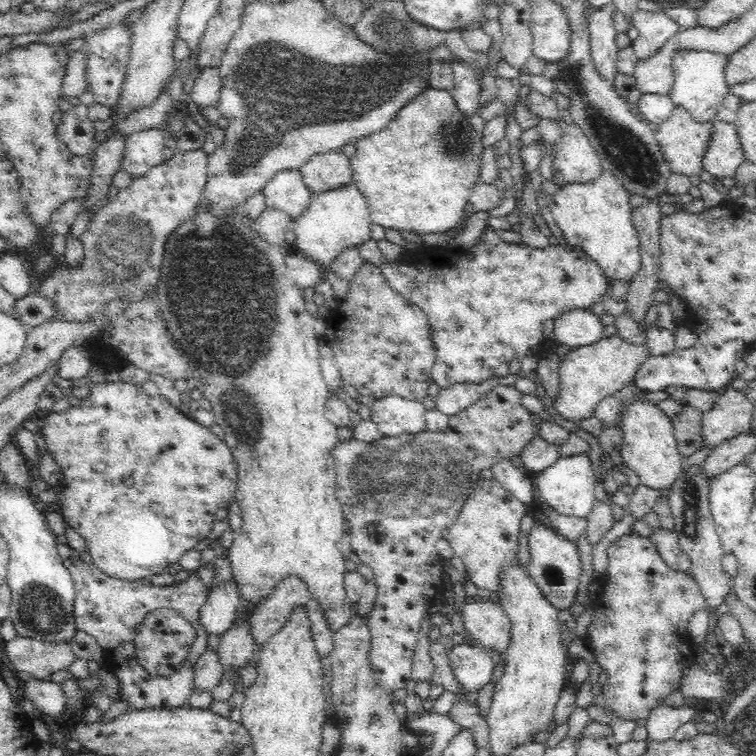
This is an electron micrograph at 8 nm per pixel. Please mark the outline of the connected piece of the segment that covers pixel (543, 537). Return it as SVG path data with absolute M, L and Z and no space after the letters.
M545 526L533 527L528 536L530 571L536 585L542 589L545 598L559 611L570 610L578 598L578 588L582 584L582 564L574 541L568 541Z

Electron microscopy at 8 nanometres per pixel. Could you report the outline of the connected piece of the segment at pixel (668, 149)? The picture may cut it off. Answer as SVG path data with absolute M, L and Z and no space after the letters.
M675 105L670 116L658 124L655 137L666 160L670 163L673 173L684 173L689 177L700 173L703 169L702 160L708 154L708 146L710 146L712 136L714 136L714 122L716 120L716 116L714 116L711 119L698 121L692 117L692 113L686 110L686 107Z

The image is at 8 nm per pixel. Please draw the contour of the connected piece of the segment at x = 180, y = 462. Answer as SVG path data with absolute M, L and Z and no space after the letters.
M107 381L94 385L91 387L90 394L82 399L79 405L71 406L65 411L51 412L39 422L39 425L39 432L42 433L42 438L46 442L45 452L63 474L57 490L58 512L62 514L68 527L84 538L86 548L93 558L93 564L110 576L136 580L166 572L185 552L194 549L200 540L208 536L214 527L214 518L218 510L227 509L230 503L235 501L235 495L238 492L238 461L234 459L234 453L228 443L215 435L208 427L188 417L162 395L153 397L144 393L141 385Z

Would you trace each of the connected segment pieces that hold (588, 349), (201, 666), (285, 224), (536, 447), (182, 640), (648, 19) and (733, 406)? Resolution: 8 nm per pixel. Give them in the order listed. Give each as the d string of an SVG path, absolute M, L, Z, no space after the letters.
M620 334L604 336L586 346L579 346L562 356L560 366L560 390L553 406L564 418L578 421L592 416L592 411L605 398L632 384L641 364L652 355L648 342L630 342Z
M207 646L194 664L194 679L196 687L212 691L224 678L224 663L218 655L219 650Z
M266 207L254 222L254 227L271 244L285 245L286 232L292 230L294 222L295 218L292 214L278 208Z
M540 435L535 436L520 453L522 465L531 471L546 470L560 460L560 445L550 443Z
M169 608L149 610L138 625L138 630L135 638L135 656L137 661L152 674L166 676L172 674L187 657L195 639L195 630Z
M638 9L632 16L634 26L640 33L632 46L640 61L656 54L661 46L680 32L678 24L660 10Z
M732 387L721 392L714 408L702 413L701 445L715 449L722 442L751 433L752 413L744 393Z

